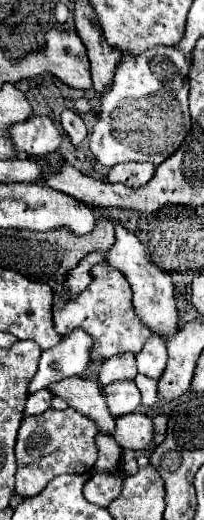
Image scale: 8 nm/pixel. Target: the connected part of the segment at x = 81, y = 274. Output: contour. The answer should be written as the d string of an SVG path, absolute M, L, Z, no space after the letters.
M93 252L93 254L89 254L89 256L85 256L85 260L79 262L79 266L75 266L75 268L69 272L69 276L67 276L67 280L65 280L63 286L69 286L69 288L71 288L71 294L81 292L83 286L85 286L85 284L89 286L89 282L91 282L91 268L93 268L97 262L101 262L101 260L105 260L105 254L101 254L101 252Z

